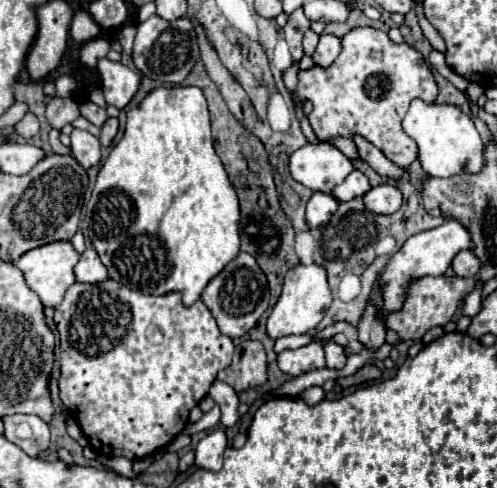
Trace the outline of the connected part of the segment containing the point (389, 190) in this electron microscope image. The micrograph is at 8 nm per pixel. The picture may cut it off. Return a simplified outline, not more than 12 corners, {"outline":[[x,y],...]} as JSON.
{"outline":[[384,183],[364,195],[368,211],[378,215],[396,213],[402,193]]}

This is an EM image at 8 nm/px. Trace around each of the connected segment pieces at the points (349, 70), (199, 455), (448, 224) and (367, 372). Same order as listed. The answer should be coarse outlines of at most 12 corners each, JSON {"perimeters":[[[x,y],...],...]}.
{"perimeters":[[[354,27],[330,67],[298,71],[320,141],[362,135],[408,169],[412,99],[438,85],[420,51]],[[222,429],[196,445],[196,467],[222,469],[228,441]],[[456,219],[412,235],[378,277],[382,317],[402,307],[412,277],[444,275],[472,249]],[[364,365],[354,375],[338,379],[352,387],[382,377],[376,365]]]}

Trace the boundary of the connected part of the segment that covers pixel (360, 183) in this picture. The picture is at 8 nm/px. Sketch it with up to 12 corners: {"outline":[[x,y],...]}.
{"outline":[[354,171],[332,191],[338,201],[362,197],[368,177]]}

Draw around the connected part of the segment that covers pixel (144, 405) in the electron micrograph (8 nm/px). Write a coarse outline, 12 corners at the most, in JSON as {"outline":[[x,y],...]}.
{"outline":[[114,279],[56,307],[100,457],[166,449],[232,363],[198,299]]}

